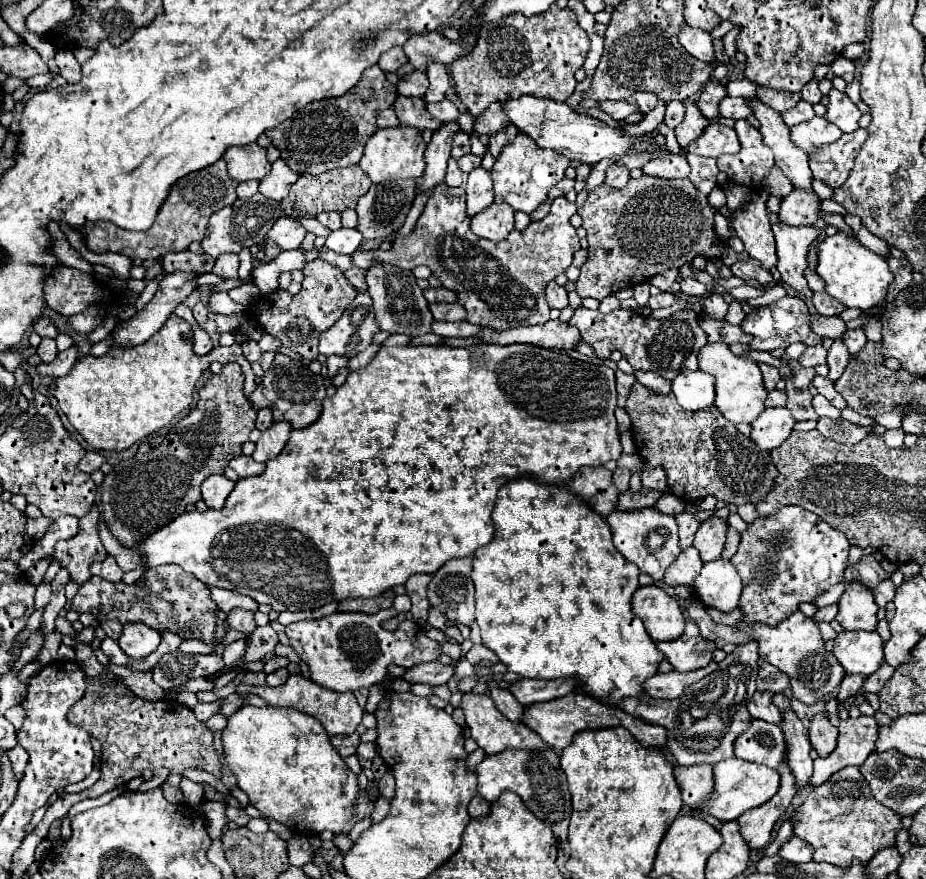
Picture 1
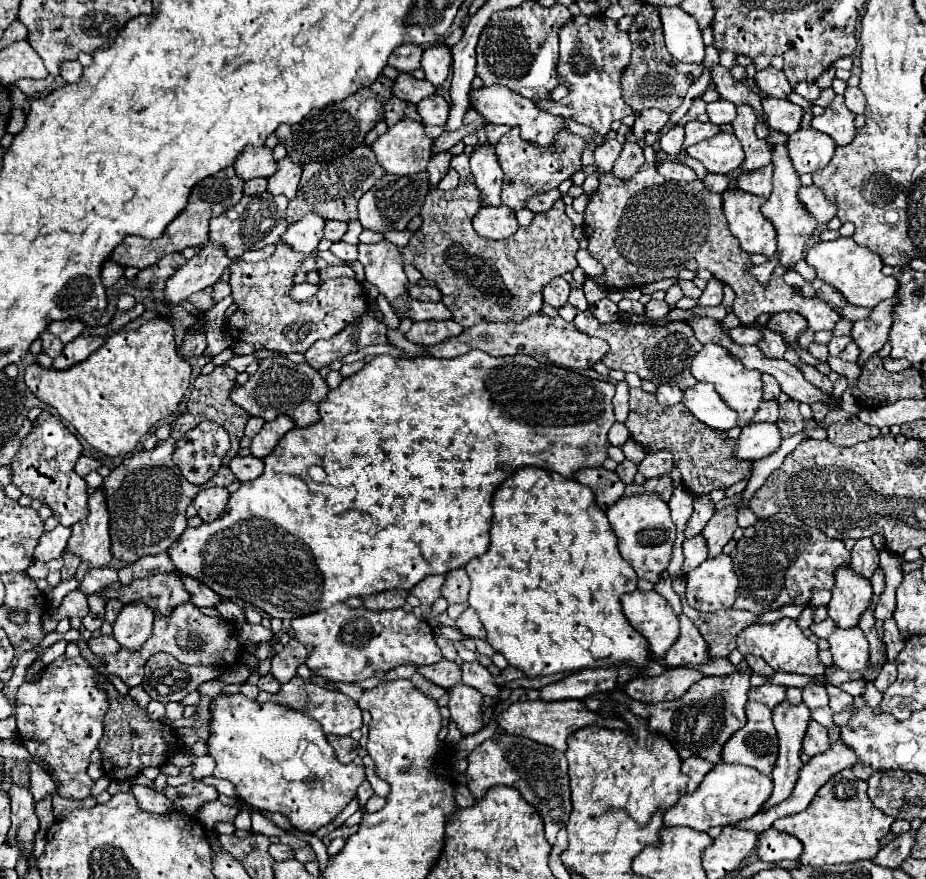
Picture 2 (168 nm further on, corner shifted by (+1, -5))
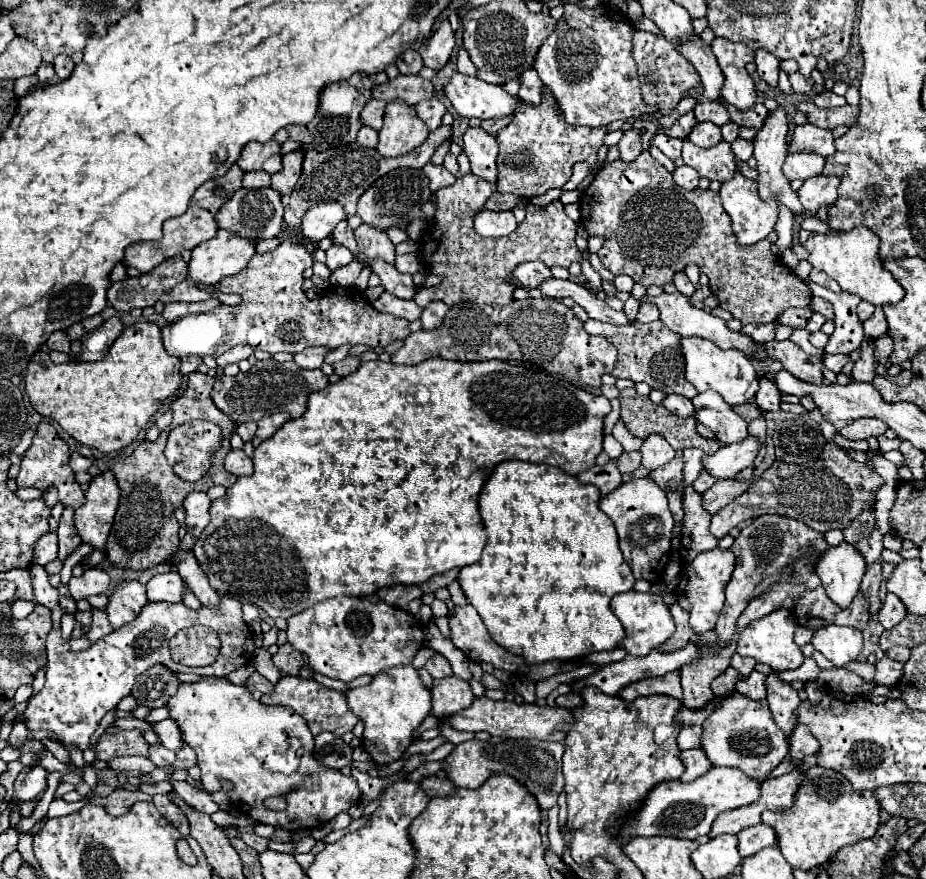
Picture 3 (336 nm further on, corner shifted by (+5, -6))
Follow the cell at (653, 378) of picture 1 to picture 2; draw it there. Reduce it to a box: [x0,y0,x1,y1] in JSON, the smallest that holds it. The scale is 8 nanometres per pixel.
[656,385,682,405]

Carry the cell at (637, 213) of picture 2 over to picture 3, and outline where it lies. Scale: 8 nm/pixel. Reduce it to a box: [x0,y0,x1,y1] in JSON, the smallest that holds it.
[580,150,812,324]

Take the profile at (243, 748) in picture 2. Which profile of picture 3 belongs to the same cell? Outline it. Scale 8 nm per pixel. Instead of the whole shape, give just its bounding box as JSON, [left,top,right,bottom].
[166,676,360,830]

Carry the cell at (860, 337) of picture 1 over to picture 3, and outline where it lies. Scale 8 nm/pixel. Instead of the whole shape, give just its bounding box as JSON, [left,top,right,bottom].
[824,354,848,374]

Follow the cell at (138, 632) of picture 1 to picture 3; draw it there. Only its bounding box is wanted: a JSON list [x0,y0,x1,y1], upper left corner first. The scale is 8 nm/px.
[106,580,148,628]

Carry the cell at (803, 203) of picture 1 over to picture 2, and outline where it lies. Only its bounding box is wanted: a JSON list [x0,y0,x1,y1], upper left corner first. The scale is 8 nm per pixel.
[798,185,836,223]

